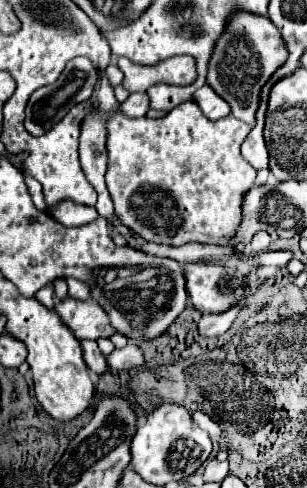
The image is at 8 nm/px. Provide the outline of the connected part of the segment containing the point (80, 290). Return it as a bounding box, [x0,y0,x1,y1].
[66,278,90,302]

